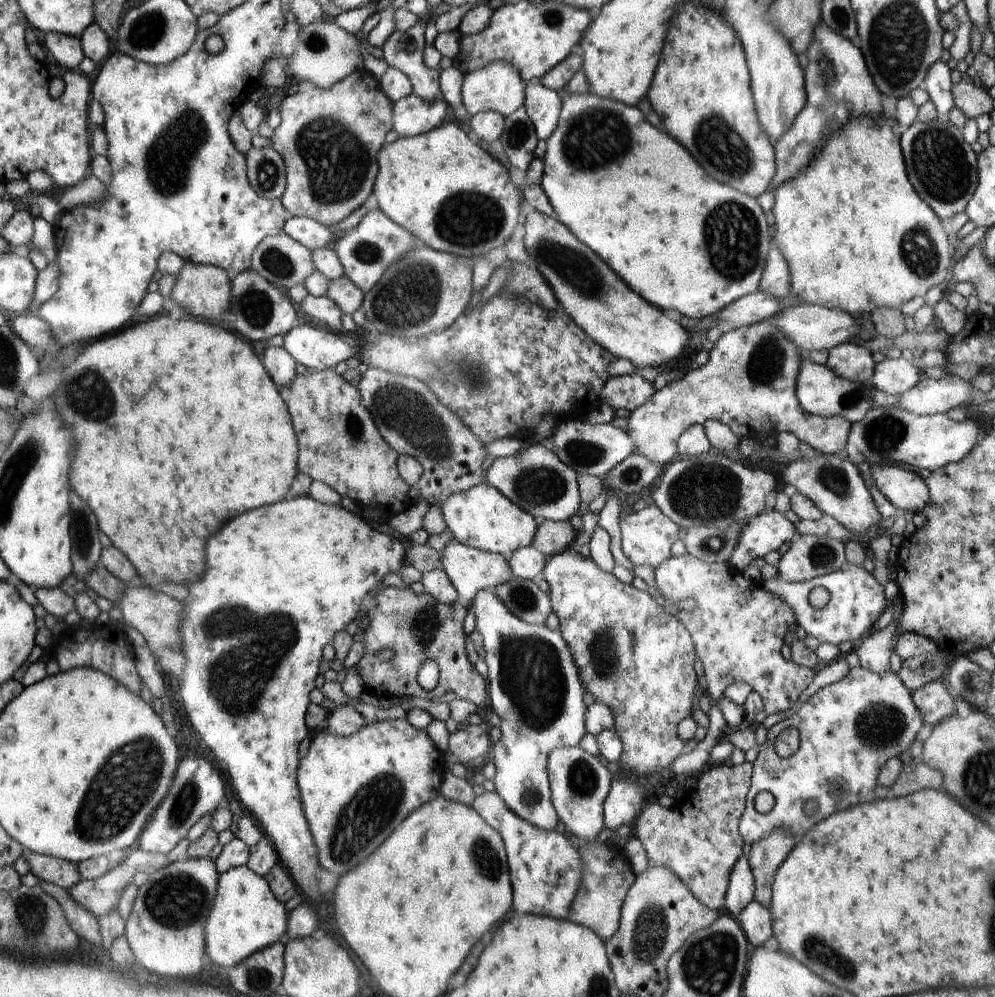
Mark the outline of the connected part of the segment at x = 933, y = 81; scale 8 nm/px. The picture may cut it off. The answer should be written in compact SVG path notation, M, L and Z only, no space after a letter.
M940 60L934 62L926 72L922 88L930 95L930 101L934 104L937 113L946 114L955 108L952 86L950 68Z

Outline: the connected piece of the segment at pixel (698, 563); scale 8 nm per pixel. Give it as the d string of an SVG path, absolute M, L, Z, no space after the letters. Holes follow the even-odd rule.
M684 554L678 557L671 557L668 560L664 560L658 568L653 572L653 578L656 580L656 588L658 588L658 592L660 592L660 596L662 598L666 598L667 604L674 605L678 607L678 611L674 611L674 615L680 620L681 624L688 630L690 636L692 636L692 641L695 645L695 654L696 657L700 658L700 662L702 662L702 666L704 667L704 673L706 677L706 681L708 682L708 694L710 695L710 710L708 712L708 718L710 719L710 726L708 726L708 730L706 730L706 738L701 742L698 742L694 750L688 752L686 754L682 754L678 756L670 766L668 766L668 770L674 772L674 774L685 776L687 778L697 777L704 772L704 770L709 767L710 762L710 752L714 749L716 745L720 743L720 738L725 735L725 731L721 731L723 726L727 726L727 722L723 718L722 711L719 708L719 701L724 698L724 692L726 691L726 686L731 684L734 681L743 681L746 682L753 691L758 692L761 696L764 706L764 711L766 715L776 714L777 712L784 712L788 709L795 709L800 705L799 698L802 692L812 684L815 672L814 670L810 670L810 668L803 668L802 666L798 666L792 660L785 660L781 654L781 648L785 645L784 636L789 632L788 628L790 628L791 624L796 623L796 618L794 618L794 612L790 610L790 606L788 604L784 604L782 600L778 598L778 596L772 596L772 594L768 594L764 588L760 588L760 585L756 581L746 580L743 578L740 572L736 569L733 569L732 566L728 566L726 563L713 563L706 564L706 562L702 562L702 560L698 560L698 558L694 558L690 554ZM684 600L694 600L696 602L694 609L691 612L686 612L680 609L678 605L681 601Z

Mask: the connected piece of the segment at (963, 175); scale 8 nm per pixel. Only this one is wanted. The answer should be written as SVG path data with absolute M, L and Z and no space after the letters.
M950 121L917 122L912 126L899 126L900 148L905 157L910 182L918 196L941 219L950 219L965 212L979 182L977 154L966 143L959 128Z

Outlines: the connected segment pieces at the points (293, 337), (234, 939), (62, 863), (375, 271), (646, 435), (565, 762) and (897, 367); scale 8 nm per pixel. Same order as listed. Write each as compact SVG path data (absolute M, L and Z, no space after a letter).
M302 324L294 327L283 336L283 346L294 358L294 361L298 364L302 364L306 368L314 368L317 370L324 370L324 368L335 368L338 362L344 362L344 360L352 357L359 357L362 354L362 348L360 344L358 346L352 346L347 342L343 342L337 333L323 332L318 328L312 328L308 324Z
M247 865L230 868L228 872L220 874L214 904L212 904L210 916L206 920L206 928L204 929L206 955L212 959L214 964L229 970L242 964L246 958L250 958L274 942L282 942L284 945L288 941L288 934L286 934L288 932L288 913L285 904L282 904L274 896L263 877L252 872Z
M23 848L23 855L28 860L30 873L37 876L40 881L54 884L63 890L70 890L76 886L82 876L78 864L67 862L63 859L56 859L48 856L40 856L30 852L28 848Z
M376 209L369 211L352 231L342 233L332 248L344 268L345 277L364 293L368 293L378 284L390 264L396 264L398 260L402 260L402 256L408 256L408 252L416 251L420 243L414 234L410 234L390 220L384 212Z
M771 319L741 328L725 329L722 336L714 343L714 348L709 352L710 359L704 366L686 372L680 380L668 383L662 390L654 392L650 400L646 400L640 408L631 413L624 430L626 436L634 440L634 454L648 456L652 462L656 460L666 468L677 456L677 441L682 432L686 432L692 426L702 425L706 420L722 422L740 440L772 436L768 432L790 432L800 439L803 446L810 446L823 454L839 453L848 444L851 423L840 416L831 418L804 416L804 410L796 398L798 372L802 360L800 350L778 328L774 328Z
M580 747L556 748L550 752L547 770L551 791L551 802L568 835L575 835L587 843L596 840L604 829L606 796L610 793L612 773L608 765L597 756Z
M888 358L875 364L872 385L889 396L902 395L916 386L920 372L911 360Z

